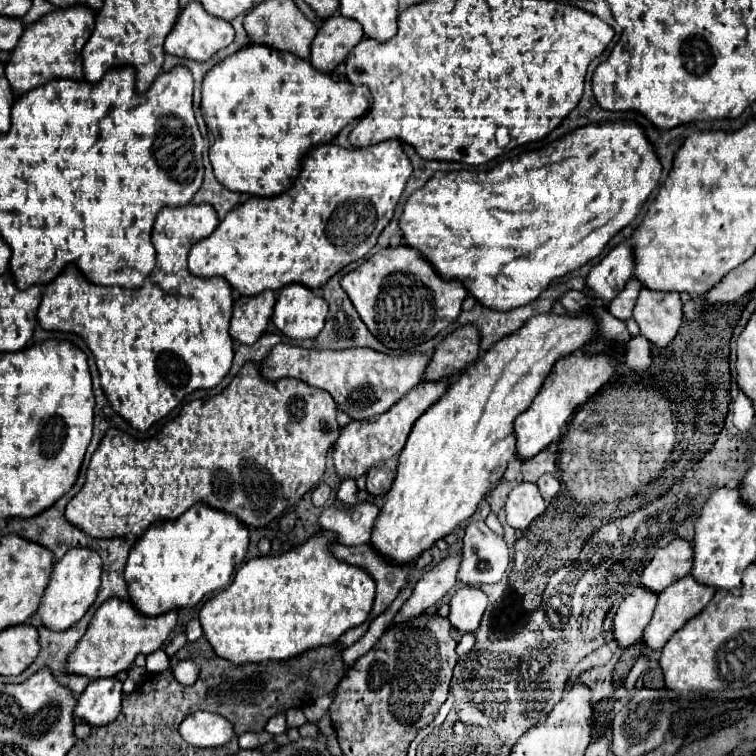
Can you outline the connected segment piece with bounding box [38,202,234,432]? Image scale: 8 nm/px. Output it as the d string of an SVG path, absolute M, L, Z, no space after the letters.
M186 204L180 208L162 208L154 222L152 244L156 248L156 268L146 276L140 288L116 288L90 282L76 264L68 264L50 284L44 286L44 298L38 308L38 322L44 330L62 330L80 334L96 356L102 390L112 408L136 430L150 428L156 420L174 410L192 390L214 388L228 374L234 358L232 336L228 332L232 316L232 288L224 278L198 278L188 270L188 252L192 244L218 226L212 204Z

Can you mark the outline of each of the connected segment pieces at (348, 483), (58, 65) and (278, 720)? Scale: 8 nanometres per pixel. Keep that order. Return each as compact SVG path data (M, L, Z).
M344 478L342 480L342 484L340 484L340 490L338 490L338 498L342 500L342 502L354 502L354 498L356 498L356 482L354 482L354 478Z
M74 4L70 8L56 8L42 16L40 20L26 26L20 36L16 48L12 50L12 58L6 64L6 78L16 96L46 84L54 78L74 78L84 80L82 72L82 48L88 42L88 36L94 28L94 10L86 4Z
M278 714L274 718L270 718L270 722L266 724L266 732L268 734L282 734L286 730L286 720L284 720L284 714Z

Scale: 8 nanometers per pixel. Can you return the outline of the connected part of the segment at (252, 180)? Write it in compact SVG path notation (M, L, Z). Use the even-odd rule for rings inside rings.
M262 44L244 46L238 52L230 54L228 58L224 58L222 62L218 62L210 72L206 72L204 82L202 82L202 116L204 116L206 126L208 126L208 136L210 136L210 162L212 162L216 180L222 186L226 186L228 190L248 192L252 196L278 196L280 192L284 192L284 188L288 188L288 184L292 184L292 180L296 180L298 170L300 170L300 160L302 160L304 152L308 152L310 146L332 142L336 138L336 134L346 124L350 124L352 120L364 116L364 112L370 108L370 90L368 90L368 86L360 84L354 90L354 86L348 80L332 80L330 74L316 70L308 60L298 58L292 52L284 52L284 54L278 54L278 56L274 56L274 52L276 52L274 48L268 48L268 46L262 46Z

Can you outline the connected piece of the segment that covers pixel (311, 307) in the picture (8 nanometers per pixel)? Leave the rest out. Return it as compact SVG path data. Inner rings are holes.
M288 284L276 294L272 320L288 338L306 340L320 334L328 316L328 302L304 284Z

